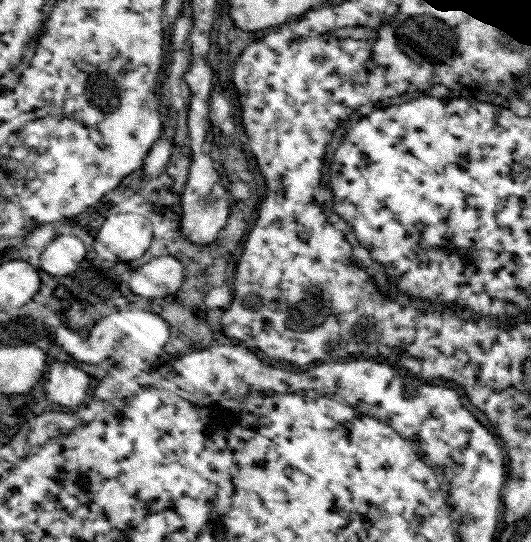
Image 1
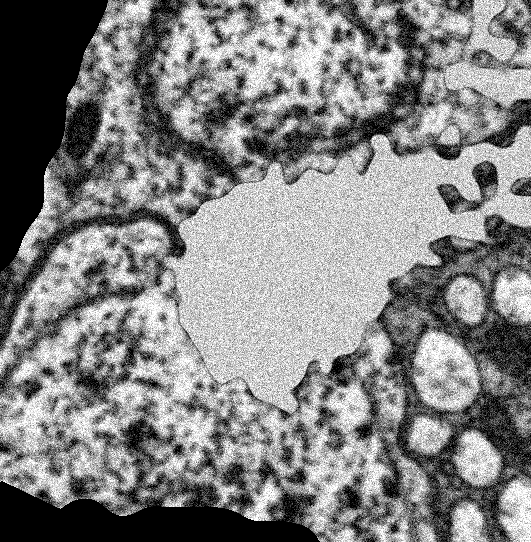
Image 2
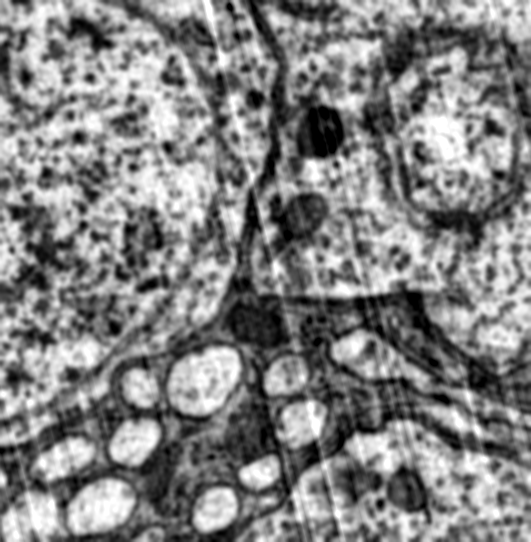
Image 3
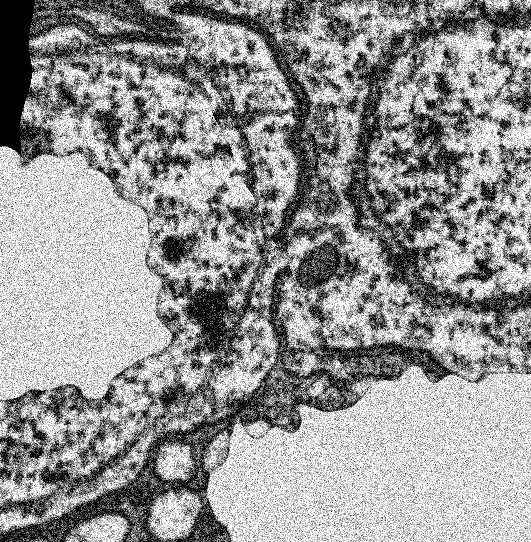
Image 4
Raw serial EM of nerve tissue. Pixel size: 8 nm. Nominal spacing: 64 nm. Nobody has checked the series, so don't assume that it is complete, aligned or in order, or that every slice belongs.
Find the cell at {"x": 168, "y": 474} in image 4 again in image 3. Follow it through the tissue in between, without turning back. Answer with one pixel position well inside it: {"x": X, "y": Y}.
{"x": 140, "y": 389}

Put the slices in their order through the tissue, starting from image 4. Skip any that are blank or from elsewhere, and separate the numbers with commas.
4, 1, 2, 3

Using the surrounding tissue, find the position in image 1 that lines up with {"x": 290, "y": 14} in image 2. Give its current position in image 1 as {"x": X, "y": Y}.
{"x": 485, "y": 138}

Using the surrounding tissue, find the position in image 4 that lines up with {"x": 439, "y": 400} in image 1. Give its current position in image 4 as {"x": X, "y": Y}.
{"x": 289, "y": 108}

